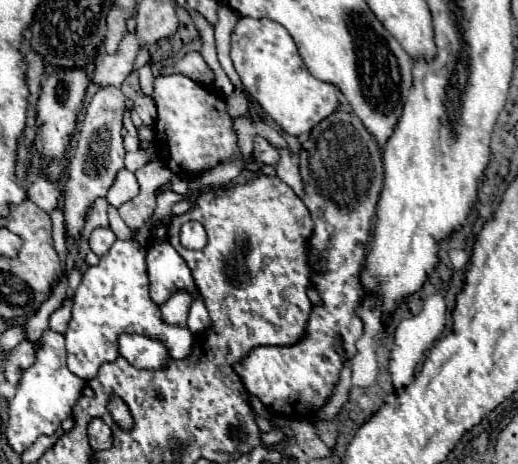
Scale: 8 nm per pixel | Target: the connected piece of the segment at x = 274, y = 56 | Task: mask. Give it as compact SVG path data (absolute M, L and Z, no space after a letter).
M238 18L230 40L230 58L250 96L284 132L292 136L308 134L340 104L338 86L314 78L304 62L296 58L296 44L286 42L286 30L272 30L272 20L268 18Z

